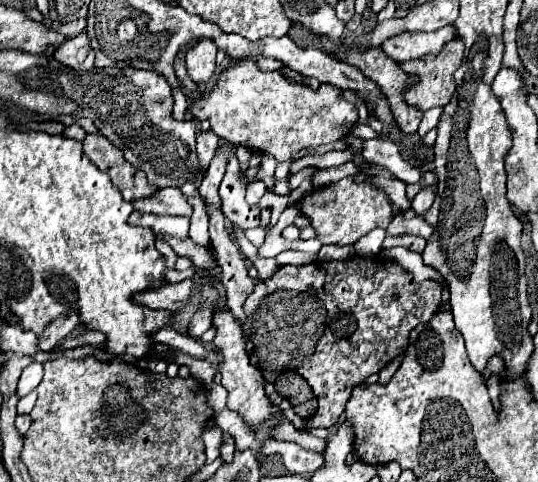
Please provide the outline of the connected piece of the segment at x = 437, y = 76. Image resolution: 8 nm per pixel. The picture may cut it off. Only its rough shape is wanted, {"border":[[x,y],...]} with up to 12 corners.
{"border":[[463,40],[447,42],[435,56],[399,64],[417,76],[407,92],[409,106],[425,112],[451,100],[453,72]]}

